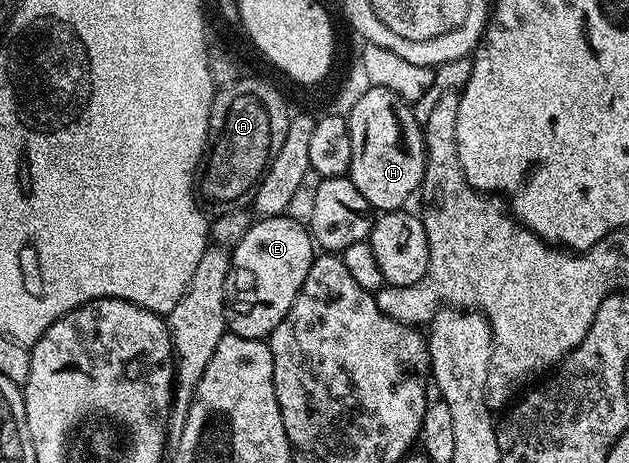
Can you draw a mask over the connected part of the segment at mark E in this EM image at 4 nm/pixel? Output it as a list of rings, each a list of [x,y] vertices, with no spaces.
[[[286,214],[266,216],[258,219],[243,234],[239,243],[231,249],[233,269],[229,272],[225,287],[225,323],[228,331],[235,336],[265,340],[283,322],[287,310],[291,310],[291,302],[295,302],[295,294],[303,286],[303,278],[307,278],[307,270],[311,270],[315,259],[315,245],[308,227],[295,222]]]

